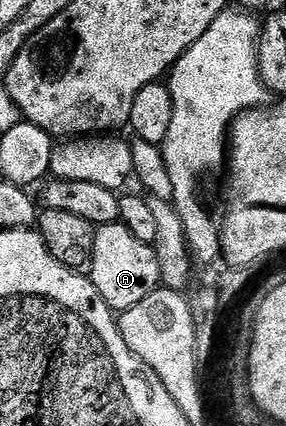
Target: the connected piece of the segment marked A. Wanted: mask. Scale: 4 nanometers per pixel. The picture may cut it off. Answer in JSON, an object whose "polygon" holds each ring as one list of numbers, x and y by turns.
{"polygon":[[123,224,96,226,95,263,91,263,88,278,93,286,103,295,107,307,118,314,127,312,131,307,143,303,151,291,161,285,161,268,157,250,153,245,141,243,127,231]]}

